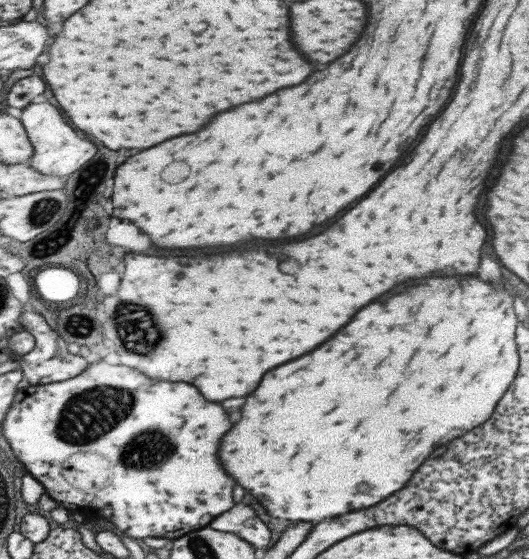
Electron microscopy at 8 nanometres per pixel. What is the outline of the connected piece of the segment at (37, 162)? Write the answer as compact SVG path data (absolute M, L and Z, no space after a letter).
M46 102L27 104L21 109L19 119L33 148L33 153L26 164L40 174L67 177L68 174L79 170L80 166L86 160L90 160L96 152L94 144L78 138L78 134L74 134L74 130L66 124L66 118Z

